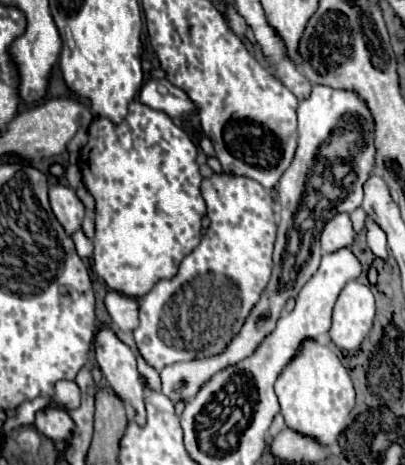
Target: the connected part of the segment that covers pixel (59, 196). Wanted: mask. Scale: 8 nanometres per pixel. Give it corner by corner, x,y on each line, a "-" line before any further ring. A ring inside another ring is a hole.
51,183
49,201
51,201
51,209
55,217
59,219
59,223
65,227
69,235
81,229
85,207
83,207
83,201
77,197
77,193
71,187
63,183

